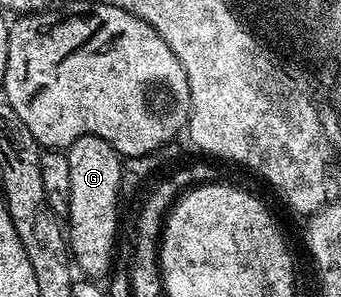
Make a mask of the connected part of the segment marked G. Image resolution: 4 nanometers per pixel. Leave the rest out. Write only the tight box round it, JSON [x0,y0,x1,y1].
[67,134,122,280]

